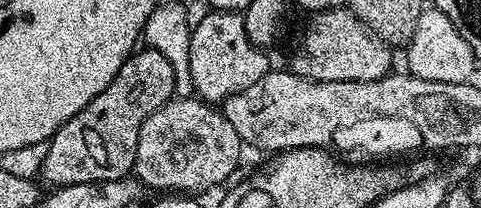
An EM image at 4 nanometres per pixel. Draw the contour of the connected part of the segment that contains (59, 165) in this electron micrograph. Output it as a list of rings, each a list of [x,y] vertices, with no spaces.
[[[141,48],[130,54],[123,68],[115,72],[115,80],[111,80],[111,84],[107,84],[107,88],[103,88],[103,92],[99,92],[99,96],[95,96],[91,104],[87,104],[87,108],[71,116],[67,124],[63,124],[53,133],[47,143],[47,156],[39,171],[40,177],[45,177],[53,188],[130,177],[135,164],[135,148],[139,148],[139,128],[143,120],[147,120],[151,112],[163,108],[163,104],[167,104],[169,99],[174,97],[177,89],[175,68],[171,68],[170,62],[159,52]]]

